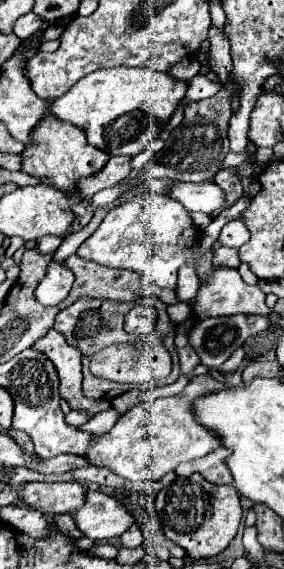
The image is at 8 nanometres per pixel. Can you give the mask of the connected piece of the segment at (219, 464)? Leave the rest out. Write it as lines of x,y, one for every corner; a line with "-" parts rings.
220,447
200,459
192,459
186,463
180,463
174,473
178,477
190,477
192,473
200,473
204,479
208,479
210,483
216,485
232,485
232,475
230,469
226,467
226,455
230,455
230,451
226,451
226,447

